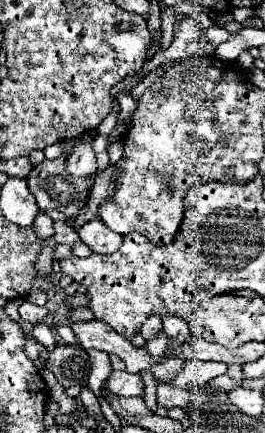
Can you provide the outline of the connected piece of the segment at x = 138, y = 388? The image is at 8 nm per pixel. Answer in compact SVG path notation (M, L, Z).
M112 371L110 377L102 385L102 399L108 395L122 395L122 397L136 397L144 393L144 385L140 375L132 375L128 371Z

